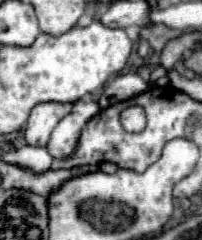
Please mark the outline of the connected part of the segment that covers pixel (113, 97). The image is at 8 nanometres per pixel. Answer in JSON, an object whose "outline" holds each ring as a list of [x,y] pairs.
{"outline":[[[128,72],[128,74],[118,74],[114,80],[110,80],[104,88],[104,94],[100,96],[98,104],[100,108],[108,108],[114,106],[118,102],[124,102],[128,98],[134,98],[138,94],[142,94],[148,88],[146,80],[142,80],[136,72]]]}

